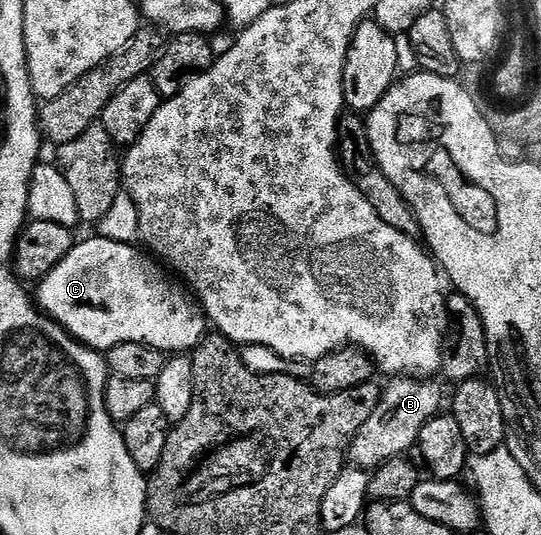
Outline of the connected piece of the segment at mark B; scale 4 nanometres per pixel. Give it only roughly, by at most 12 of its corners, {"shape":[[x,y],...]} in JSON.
{"shape":[[393,378],[349,447],[376,470],[418,447],[442,411],[429,378]]}

